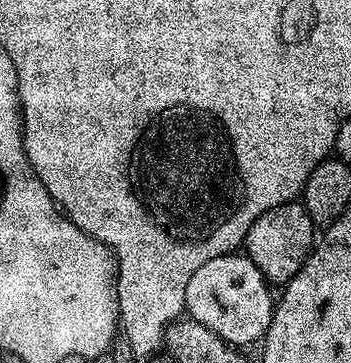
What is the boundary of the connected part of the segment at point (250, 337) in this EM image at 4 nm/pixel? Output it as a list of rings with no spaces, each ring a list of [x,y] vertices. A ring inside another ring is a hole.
[[[247,254],[219,256],[218,258],[210,258],[210,262],[206,262],[206,266],[198,266],[198,270],[194,270],[194,275],[190,277],[190,282],[186,286],[184,308],[191,319],[202,323],[207,330],[212,330],[228,345],[252,344],[255,340],[257,343],[263,341],[272,321],[274,296],[271,296],[268,291],[270,291],[268,281],[258,270],[258,266],[254,266],[254,262]]]

